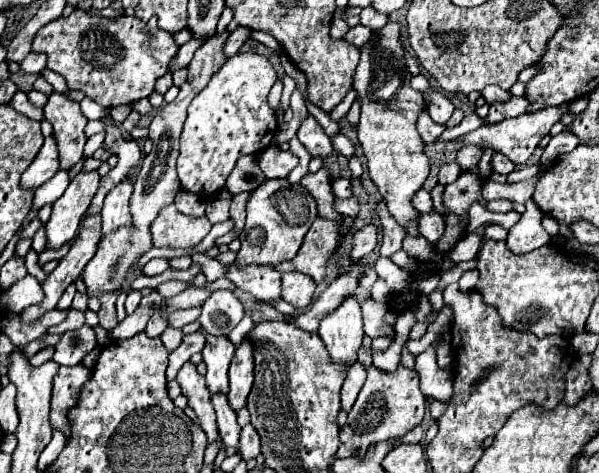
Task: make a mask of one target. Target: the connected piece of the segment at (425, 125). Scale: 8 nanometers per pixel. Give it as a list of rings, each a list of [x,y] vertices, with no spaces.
[[[422,111],[422,113],[418,115],[418,133],[420,133],[420,137],[422,137],[424,143],[436,141],[436,137],[438,137],[442,131],[444,131],[444,125],[434,123],[426,111]]]

